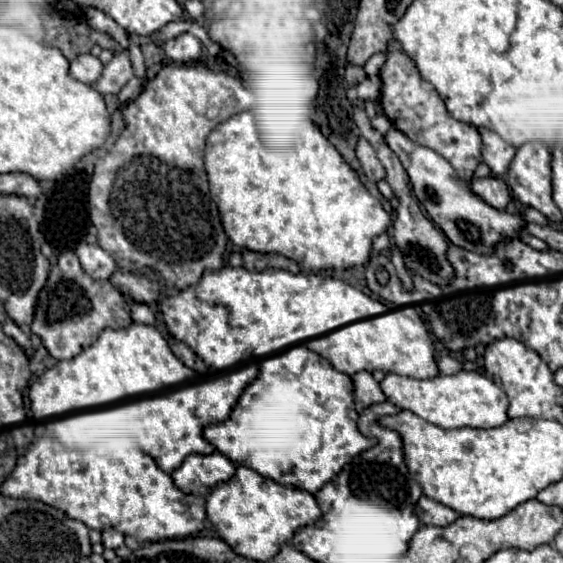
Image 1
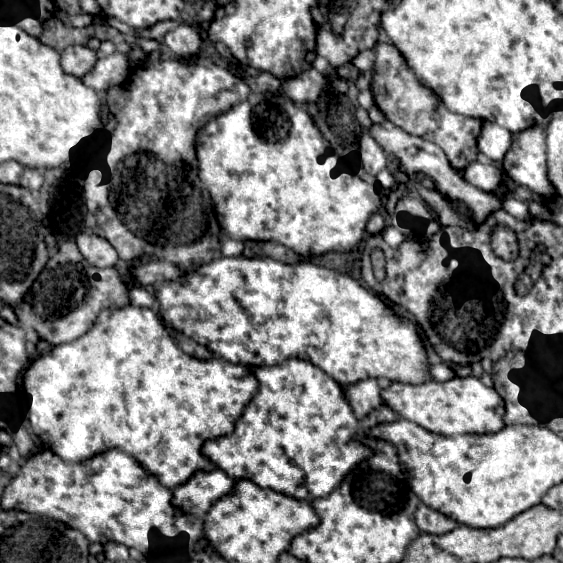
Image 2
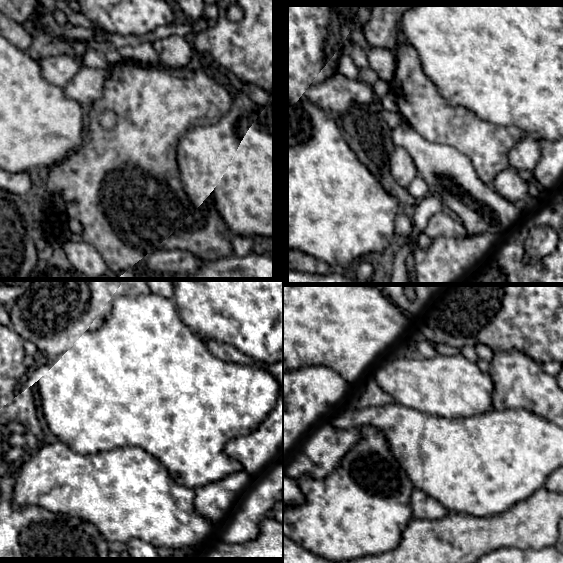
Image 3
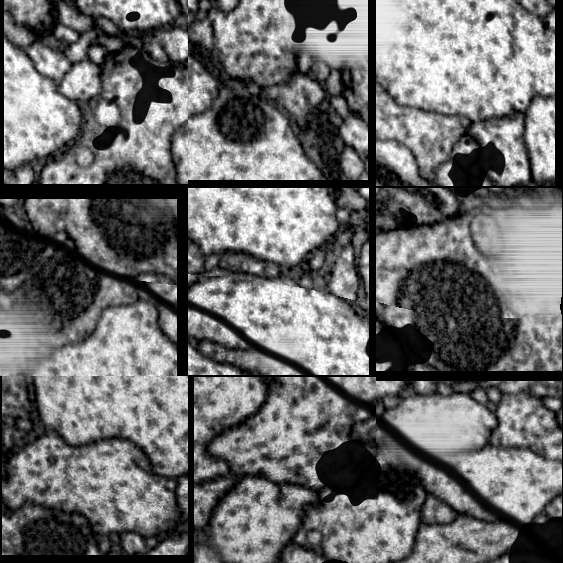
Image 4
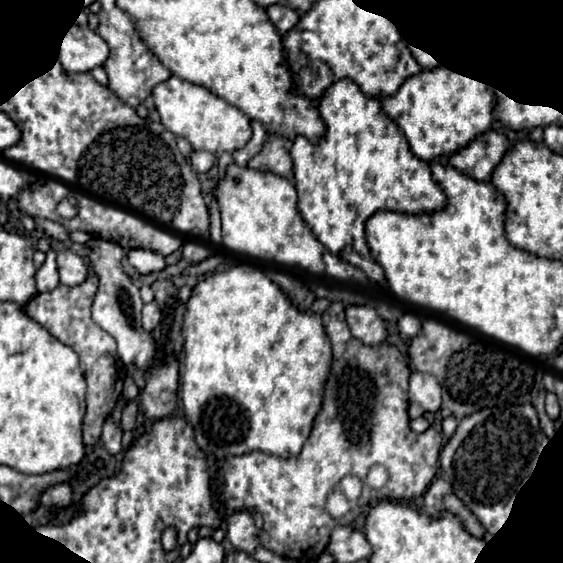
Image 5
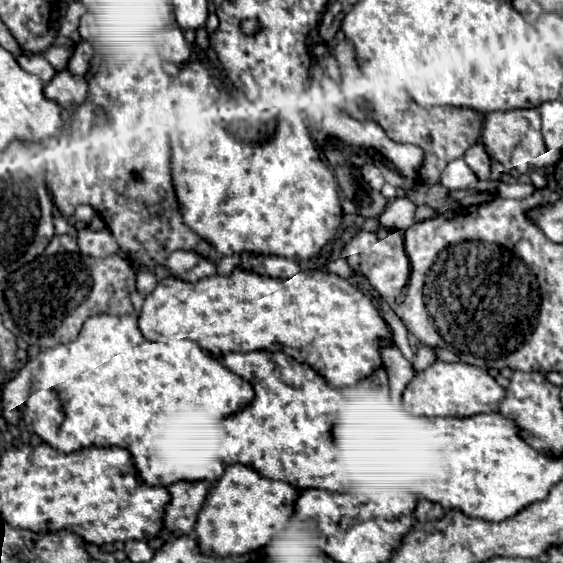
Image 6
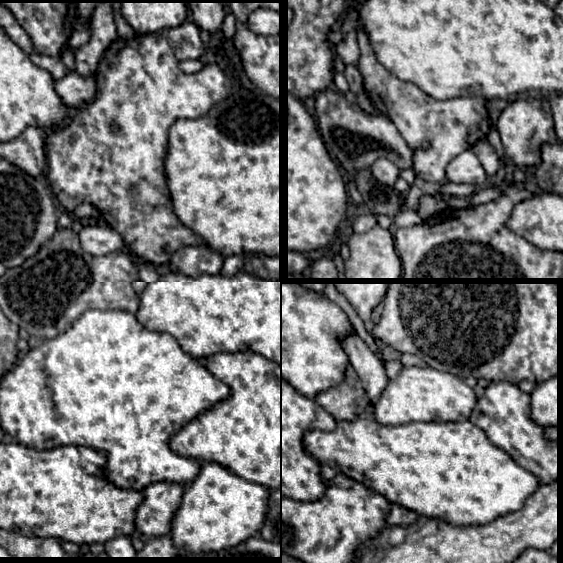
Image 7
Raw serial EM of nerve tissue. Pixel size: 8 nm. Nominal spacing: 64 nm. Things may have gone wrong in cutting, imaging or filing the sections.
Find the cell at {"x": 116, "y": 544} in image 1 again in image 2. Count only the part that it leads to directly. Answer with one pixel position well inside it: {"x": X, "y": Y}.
{"x": 114, "y": 551}

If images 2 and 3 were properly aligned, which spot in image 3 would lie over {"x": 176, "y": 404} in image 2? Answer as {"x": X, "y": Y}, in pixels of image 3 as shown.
{"x": 202, "y": 403}

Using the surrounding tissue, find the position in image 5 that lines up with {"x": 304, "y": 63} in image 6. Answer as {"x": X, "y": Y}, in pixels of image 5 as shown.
{"x": 137, "y": 446}

